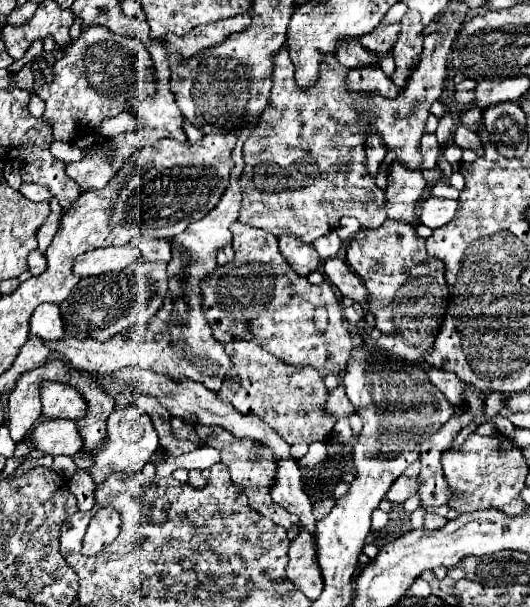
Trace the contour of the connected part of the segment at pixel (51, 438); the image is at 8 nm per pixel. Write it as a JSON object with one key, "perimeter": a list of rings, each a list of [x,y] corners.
{"perimeter":[[[50,419],[40,423],[28,437],[28,441],[46,455],[74,457],[82,447],[82,437],[76,429],[76,421]]]}

